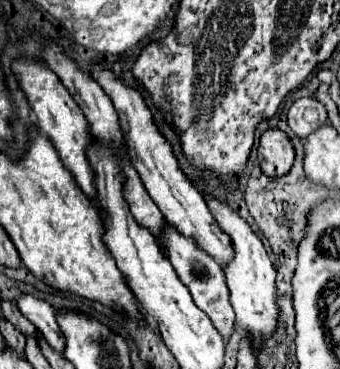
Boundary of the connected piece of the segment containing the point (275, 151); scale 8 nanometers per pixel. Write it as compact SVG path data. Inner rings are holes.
M266 130L260 138L256 164L266 176L284 176L294 164L294 148L288 136L280 130Z

